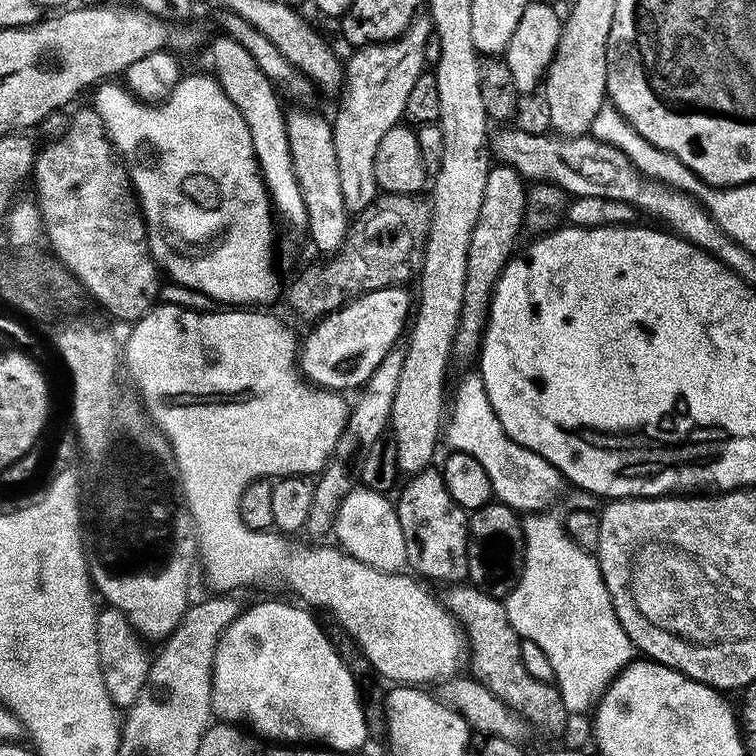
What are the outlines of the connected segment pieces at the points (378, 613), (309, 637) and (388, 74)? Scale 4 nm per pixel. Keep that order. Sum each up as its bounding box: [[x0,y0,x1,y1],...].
[[122,302,466,686],[213,600,370,754],[330,14,432,214]]

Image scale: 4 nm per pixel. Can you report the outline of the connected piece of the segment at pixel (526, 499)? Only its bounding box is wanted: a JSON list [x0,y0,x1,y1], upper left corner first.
[442,371,562,514]

